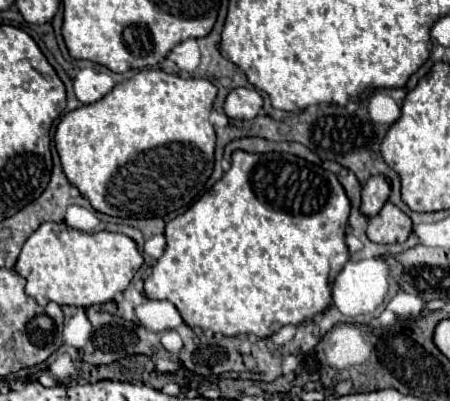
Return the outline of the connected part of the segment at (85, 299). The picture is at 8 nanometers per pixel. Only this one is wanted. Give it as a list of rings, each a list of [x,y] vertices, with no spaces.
[[[41,223],[25,241],[15,263],[15,273],[27,281],[25,293],[39,305],[53,301],[57,305],[89,307],[107,303],[117,293],[123,293],[141,265],[143,257],[127,235],[111,231],[83,233],[65,223]]]

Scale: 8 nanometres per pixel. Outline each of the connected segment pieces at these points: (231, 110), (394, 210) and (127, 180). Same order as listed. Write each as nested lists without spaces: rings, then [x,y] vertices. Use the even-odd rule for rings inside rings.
[[[237,87],[227,95],[223,109],[231,119],[243,121],[243,119],[253,119],[261,111],[261,105],[263,105],[263,99],[255,89]]]
[[[385,203],[381,211],[369,219],[367,237],[373,243],[401,243],[411,233],[411,219],[393,203]]]
[[[161,69],[139,71],[129,81],[115,85],[97,103],[81,105],[61,117],[55,147],[65,177],[95,211],[113,217],[159,217],[191,205],[213,171],[215,131],[209,123],[209,113],[215,95],[217,87],[207,79],[181,79]]]

